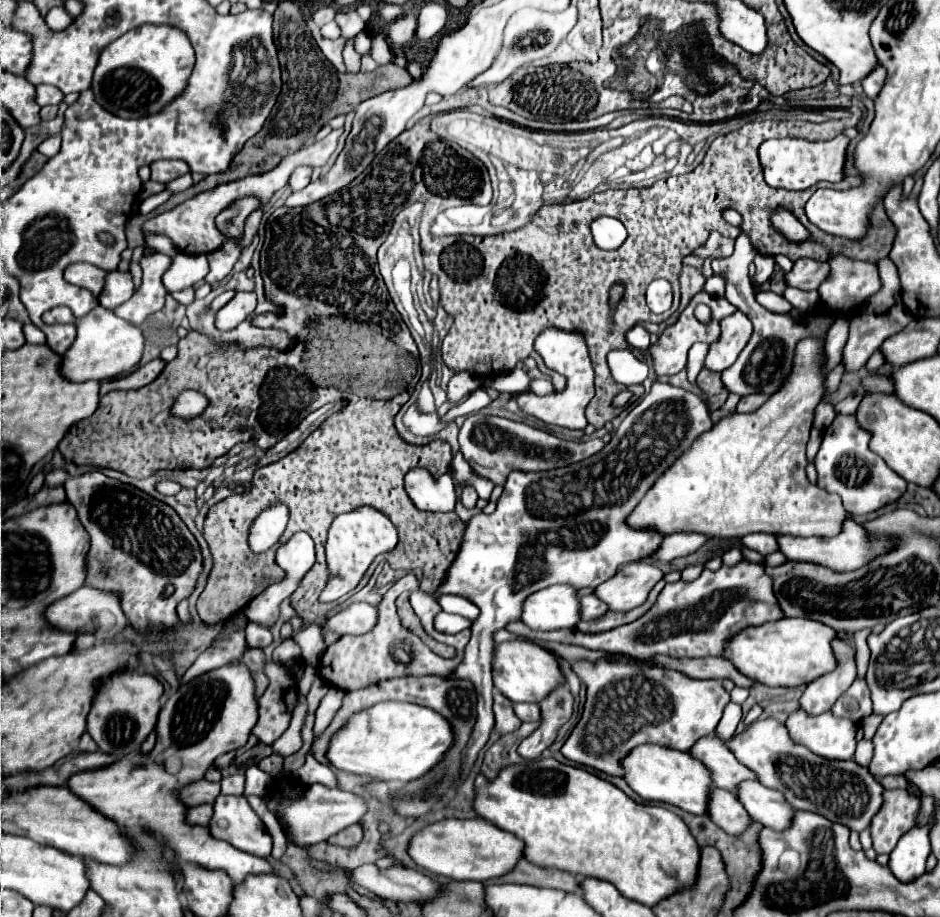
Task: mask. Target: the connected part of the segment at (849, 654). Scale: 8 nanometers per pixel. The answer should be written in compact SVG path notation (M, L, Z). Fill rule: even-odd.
M843 630L837 632L833 640L833 654L837 658L837 670L817 678L813 684L807 684L801 696L801 708L807 714L821 714L833 708L835 700L853 684L857 678L855 664L855 646L849 634Z

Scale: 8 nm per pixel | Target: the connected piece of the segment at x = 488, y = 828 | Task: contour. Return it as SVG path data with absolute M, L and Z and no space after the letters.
M445 818L425 826L409 840L409 856L415 864L431 874L447 876L451 880L477 880L485 882L489 878L499 878L515 868L523 858L523 842L513 834L493 826L483 818Z

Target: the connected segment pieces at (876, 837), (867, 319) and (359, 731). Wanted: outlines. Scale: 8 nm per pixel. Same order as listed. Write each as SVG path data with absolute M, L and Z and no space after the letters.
M885 790L883 808L871 822L871 838L877 854L891 854L899 838L917 826L921 798L907 790Z
M903 304L891 306L885 314L857 314L851 320L849 340L843 350L847 372L855 372L865 366L869 356L881 348L881 342L901 332L911 320L913 314Z
M379 702L369 710L361 710L361 714L349 716L345 726L329 740L327 760L343 772L405 784L429 772L451 744L453 732L441 714L407 702Z

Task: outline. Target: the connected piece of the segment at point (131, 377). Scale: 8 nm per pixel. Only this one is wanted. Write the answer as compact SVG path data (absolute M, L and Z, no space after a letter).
M155 358L155 360L151 360L151 362L147 362L147 364L139 366L139 368L135 368L133 372L125 374L123 378L101 382L99 394L107 394L107 392L113 392L113 390L131 390L131 388L147 386L147 384L151 384L161 374L163 368L165 368L165 362L161 358Z

